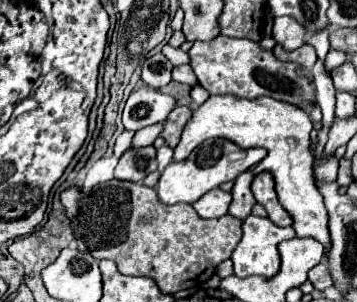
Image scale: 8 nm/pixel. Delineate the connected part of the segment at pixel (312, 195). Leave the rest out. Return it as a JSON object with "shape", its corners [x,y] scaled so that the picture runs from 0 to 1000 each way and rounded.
{"shape":[[[585,318],[585,331],[574,344],[563,344],[546,371],[541,391],[529,397],[529,411],[513,430],[507,470],[496,477],[496,490],[485,497],[485,536],[507,536],[518,530],[541,490],[552,490],[569,464],[580,457],[636,457],[647,470],[658,470],[669,490],[742,490],[748,497],[748,523],[737,530],[737,556],[725,563],[748,563],[759,570],[770,589],[782,583],[782,596],[770,596],[770,629],[787,682],[815,709],[821,722],[821,762],[832,768],[838,788],[849,781],[871,781],[882,795],[894,795],[905,815],[922,815],[922,762],[916,762],[916,695],[905,682],[905,649],[882,616],[877,596],[877,523],[871,523],[871,464],[866,464],[866,437],[871,437],[877,411],[866,397],[866,377],[854,364],[843,364],[838,351],[754,325],[754,318],[731,318],[714,331],[686,331],[686,325],[658,325],[658,318]]]}

